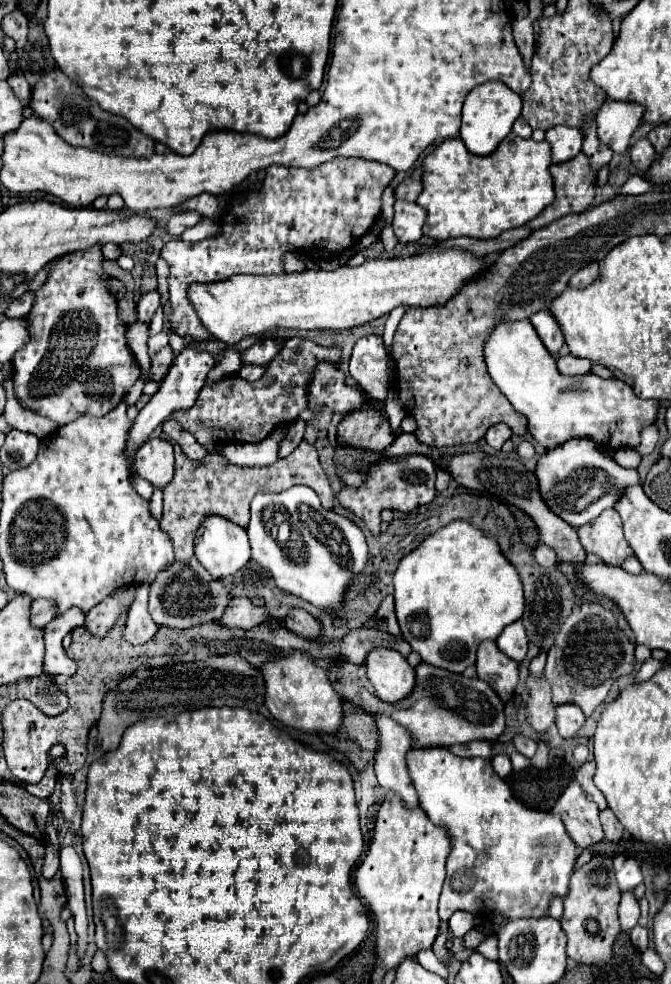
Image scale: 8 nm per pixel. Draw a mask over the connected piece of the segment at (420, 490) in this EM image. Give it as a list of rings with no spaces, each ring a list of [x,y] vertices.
[[[387,451],[377,453],[377,461],[361,467],[359,471],[365,473],[365,481],[359,487],[343,487],[337,495],[337,501],[341,507],[349,509],[353,515],[365,521],[365,525],[371,529],[373,535],[380,535],[381,511],[393,509],[393,511],[411,511],[417,505],[431,503],[435,497],[435,463],[419,453],[409,453],[403,457],[387,459]]]

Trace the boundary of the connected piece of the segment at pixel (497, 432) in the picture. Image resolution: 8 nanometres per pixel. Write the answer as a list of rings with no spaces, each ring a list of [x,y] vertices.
[[[497,423],[497,425],[489,427],[485,439],[487,439],[487,443],[489,443],[493,449],[501,449],[501,445],[503,445],[507,439],[511,439],[511,435],[513,435],[513,433],[511,433],[511,429],[509,429],[505,423]]]

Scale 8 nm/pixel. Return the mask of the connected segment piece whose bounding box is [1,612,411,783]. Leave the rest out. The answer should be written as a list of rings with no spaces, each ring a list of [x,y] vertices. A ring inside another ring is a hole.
[[[127,612],[119,617],[113,629],[105,637],[93,637],[89,631],[83,627],[73,629],[73,641],[69,649],[65,651],[67,657],[77,661],[77,673],[73,677],[55,677],[55,685],[67,693],[69,697],[69,709],[57,717],[45,717],[31,701],[17,699],[11,701],[3,711],[1,711],[1,723],[5,729],[5,759],[17,781],[21,783],[39,783],[47,765],[49,765],[49,749],[61,741],[67,747],[65,761],[57,761],[57,769],[61,773],[73,775],[85,765],[87,759],[87,739],[89,739],[89,729],[97,725],[103,709],[103,697],[113,689],[117,683],[123,681],[123,677],[133,675],[141,667],[165,667],[165,665],[175,665],[175,663],[191,663],[191,661],[205,661],[213,655],[229,655],[237,653],[243,659],[247,659],[251,665],[263,665],[269,661],[269,657],[281,657],[281,653],[287,653],[291,649],[301,649],[309,653],[313,659],[325,659],[325,657],[343,657],[351,663],[363,665],[367,661],[369,651],[373,647],[389,647],[397,649],[401,655],[409,655],[411,647],[407,641],[397,639],[385,631],[379,629],[355,629],[351,631],[341,643],[315,643],[301,639],[293,633],[289,633],[283,625],[271,621],[269,625],[261,625],[257,629],[229,629],[227,625],[221,623],[203,623],[197,627],[191,627],[189,631],[181,629],[169,629],[169,627],[159,627],[155,637],[145,643],[145,645],[129,645],[123,639],[123,627],[127,619]]]

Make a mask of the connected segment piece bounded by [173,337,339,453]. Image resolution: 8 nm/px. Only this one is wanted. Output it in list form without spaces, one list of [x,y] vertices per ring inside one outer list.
[[[299,337],[289,338],[283,347],[283,353],[275,355],[263,377],[255,383],[241,379],[239,375],[223,377],[217,383],[207,383],[193,409],[173,413],[173,419],[179,421],[185,429],[189,429],[197,441],[211,453],[215,453],[215,445],[223,441],[243,441],[243,443],[259,443],[263,441],[277,425],[293,423],[299,413],[307,407],[307,383],[313,377],[315,365],[321,359],[329,359],[337,363],[339,348],[326,348],[311,340]]]

